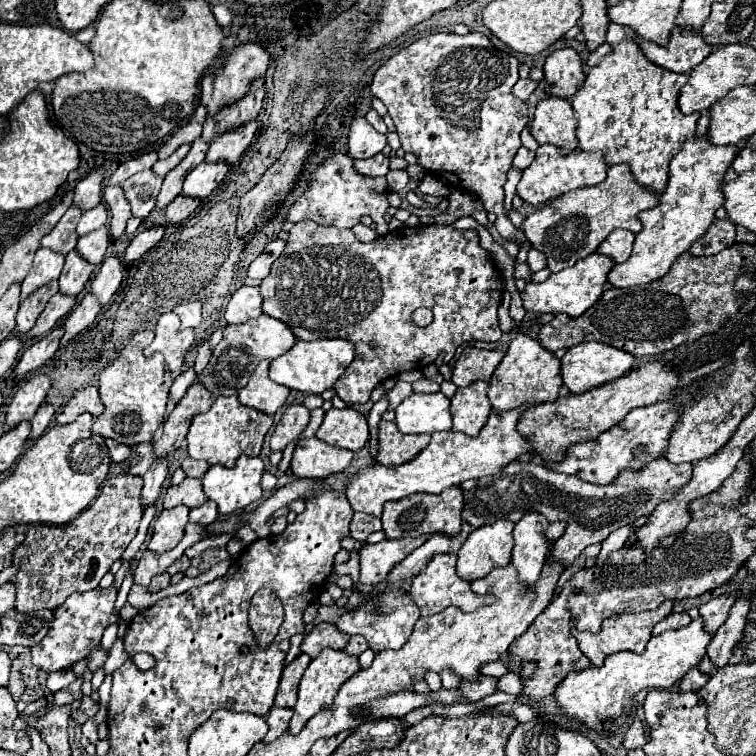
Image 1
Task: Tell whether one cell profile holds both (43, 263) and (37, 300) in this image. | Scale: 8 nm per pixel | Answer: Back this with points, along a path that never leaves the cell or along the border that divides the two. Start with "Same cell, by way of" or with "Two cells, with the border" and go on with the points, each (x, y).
Two cells, with the border (21, 301), (26, 300), (39, 287), (53, 281), (58, 281)

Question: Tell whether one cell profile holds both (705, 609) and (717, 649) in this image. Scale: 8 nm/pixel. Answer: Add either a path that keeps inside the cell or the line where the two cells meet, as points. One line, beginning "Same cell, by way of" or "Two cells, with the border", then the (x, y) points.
Two cells, with the border (713, 637), (720, 629), (720, 626), (727, 620), (737, 597)

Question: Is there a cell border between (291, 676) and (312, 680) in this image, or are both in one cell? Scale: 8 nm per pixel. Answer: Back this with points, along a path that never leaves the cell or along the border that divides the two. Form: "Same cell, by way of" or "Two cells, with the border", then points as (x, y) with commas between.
Two cells, with the border (293, 709), (297, 702), (300, 680), (302, 679), (302, 676), (304, 675), (306, 668), (311, 664), (311, 659)

